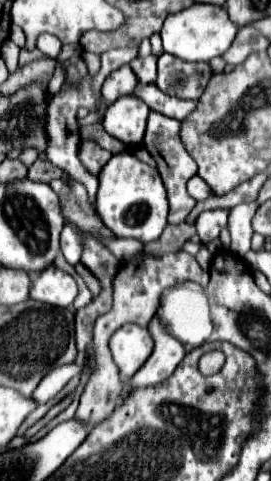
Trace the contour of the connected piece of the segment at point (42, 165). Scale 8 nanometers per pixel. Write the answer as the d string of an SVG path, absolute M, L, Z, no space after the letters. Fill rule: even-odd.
M37 158L31 166L29 166L29 178L31 180L35 180L35 182L51 182L53 178L63 178L63 170L61 168L57 168L57 166L53 166L51 162L47 162L47 160L41 160L41 158Z

